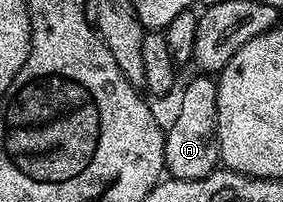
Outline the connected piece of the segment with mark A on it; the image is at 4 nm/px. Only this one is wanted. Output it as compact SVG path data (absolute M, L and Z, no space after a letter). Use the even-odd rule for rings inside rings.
M197 75L185 85L173 122L165 129L165 168L175 181L203 179L219 165L217 144L217 82L212 76Z

